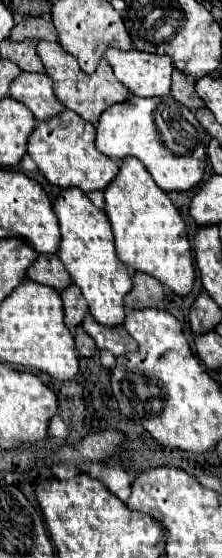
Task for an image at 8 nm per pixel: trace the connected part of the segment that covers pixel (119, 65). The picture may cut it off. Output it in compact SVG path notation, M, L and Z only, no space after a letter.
M109 48L105 52L105 60L111 64L117 80L135 96L167 96L171 86L171 72L173 72L173 60L169 56L157 56L147 54L139 50L117 50Z

